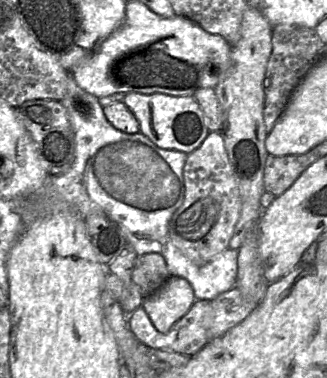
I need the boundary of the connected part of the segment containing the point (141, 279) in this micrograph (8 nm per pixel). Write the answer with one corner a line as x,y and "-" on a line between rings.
158,253
137,255
132,279
140,289
143,298
154,293
170,276
165,259

